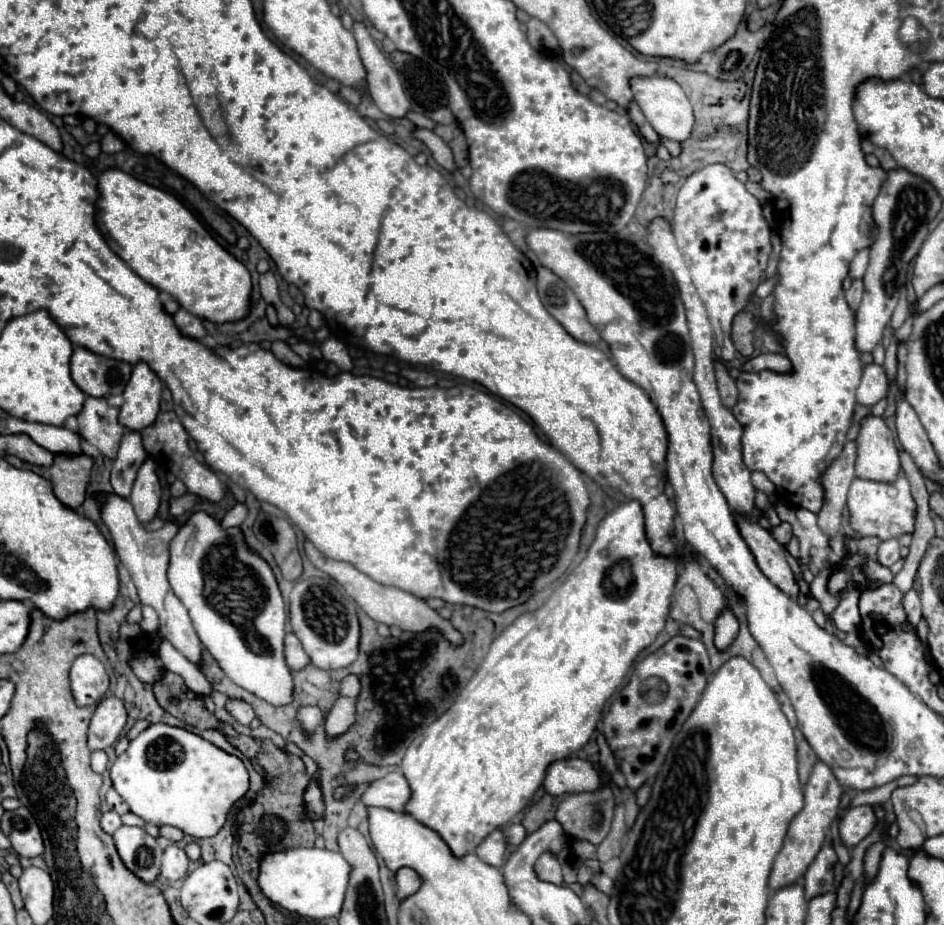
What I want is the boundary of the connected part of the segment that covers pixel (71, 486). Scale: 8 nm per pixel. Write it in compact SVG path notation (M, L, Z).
M85 453L57 455L51 467L35 467L35 471L53 483L55 495L57 499L61 499L61 503L75 509L85 499L85 487L89 481L91 465L93 459Z

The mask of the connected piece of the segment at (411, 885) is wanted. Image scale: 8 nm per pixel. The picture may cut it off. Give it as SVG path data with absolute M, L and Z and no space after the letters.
M407 867L397 871L395 875L395 885L397 885L397 899L405 899L405 895L411 895L413 891L417 891L417 887L421 885L417 879L415 871L409 871Z

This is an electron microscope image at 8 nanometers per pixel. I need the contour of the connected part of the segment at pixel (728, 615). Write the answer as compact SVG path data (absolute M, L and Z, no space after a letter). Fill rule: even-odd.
M725 607L715 621L715 645L729 647L729 643L733 643L733 635L737 635L737 617L731 607Z

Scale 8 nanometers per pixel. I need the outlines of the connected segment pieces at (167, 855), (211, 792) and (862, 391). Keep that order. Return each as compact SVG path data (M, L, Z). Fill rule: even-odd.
M171 843L163 853L161 875L167 881L179 881L187 875L187 865L189 865L189 857L185 855L185 851L179 845Z
M165 723L151 725L143 733L139 733L125 753L121 753L111 767L111 781L115 791L127 801L131 811L153 825L173 825L183 833L203 839L213 837L227 819L227 813L235 801L239 801L249 789L249 775L245 765L235 757L213 743L201 739L195 733L189 733L179 727L171 727Z
M877 363L863 367L863 379L857 387L857 403L865 407L873 407L887 395L887 375L885 369Z

